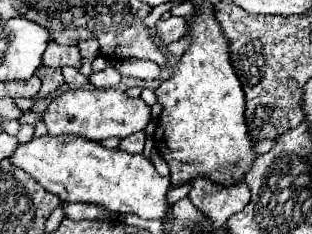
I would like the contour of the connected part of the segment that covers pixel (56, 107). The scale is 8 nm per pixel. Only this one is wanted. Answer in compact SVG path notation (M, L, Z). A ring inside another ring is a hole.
M116 88L68 90L54 98L44 112L44 124L48 126L50 134L78 134L90 140L102 140L112 136L126 138L134 132L144 130L150 120L150 106L144 104L142 98L130 98L126 92L120 92Z

